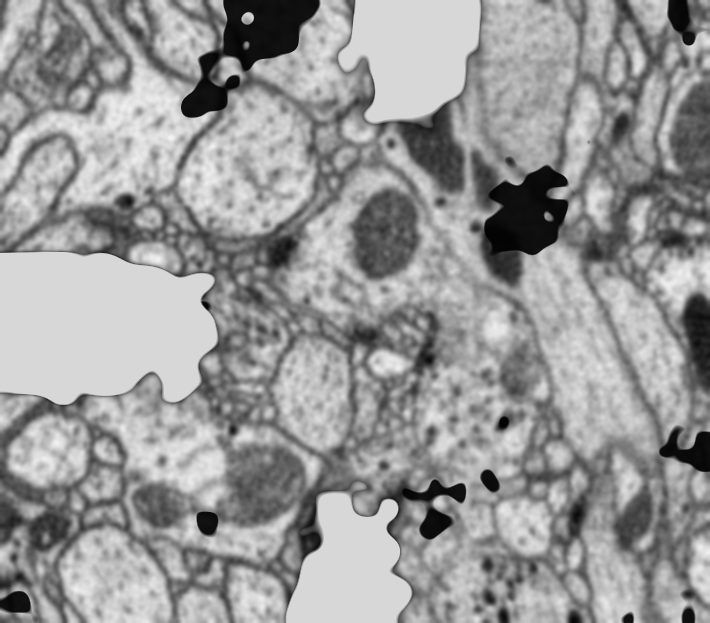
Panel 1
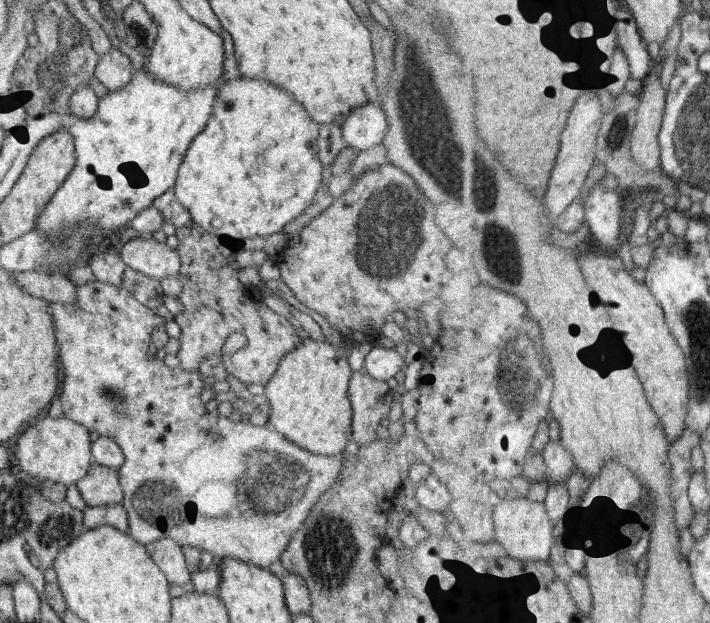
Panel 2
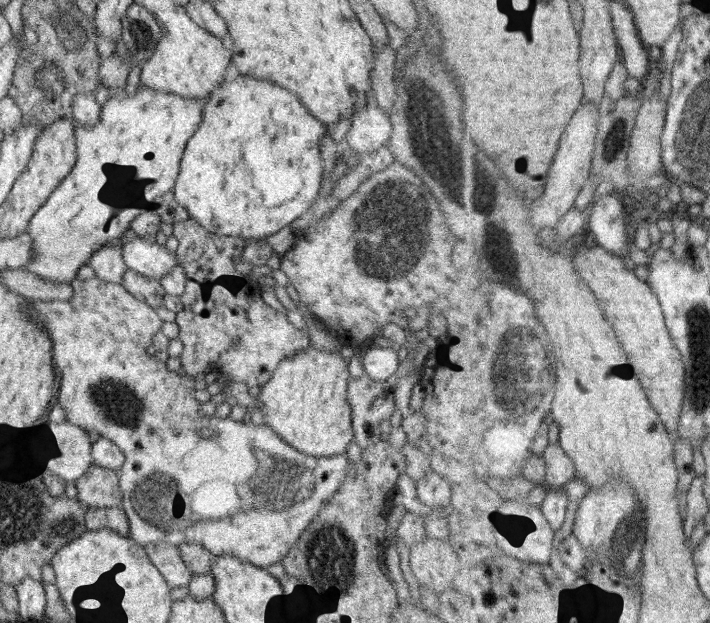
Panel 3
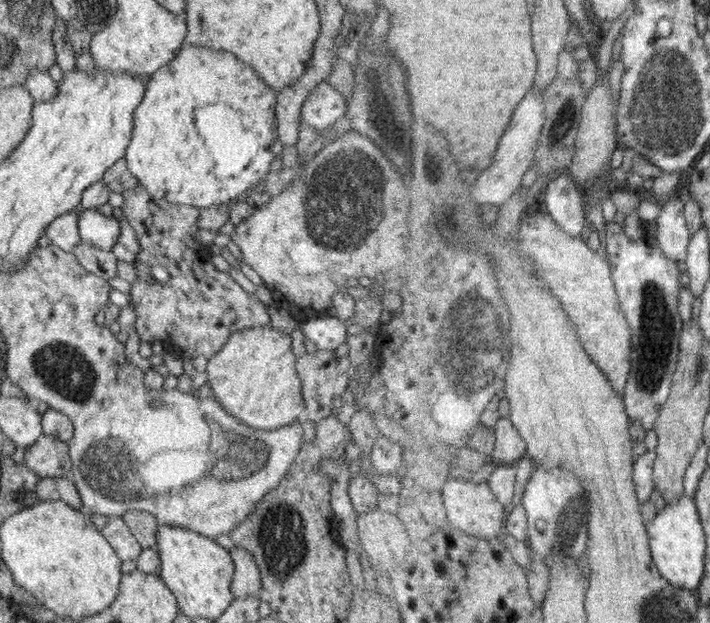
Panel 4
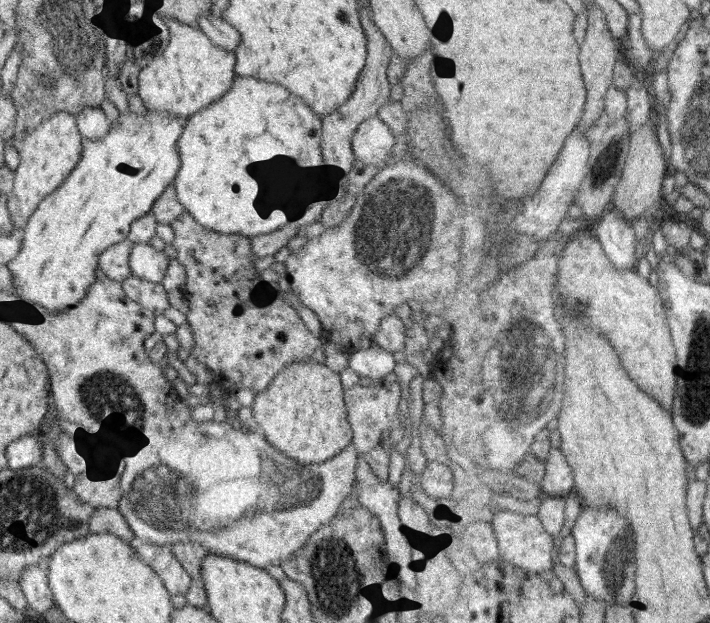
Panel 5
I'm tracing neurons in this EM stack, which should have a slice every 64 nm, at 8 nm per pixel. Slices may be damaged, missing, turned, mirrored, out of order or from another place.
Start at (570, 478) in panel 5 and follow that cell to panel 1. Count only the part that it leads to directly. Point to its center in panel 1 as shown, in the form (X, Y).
(561, 457)

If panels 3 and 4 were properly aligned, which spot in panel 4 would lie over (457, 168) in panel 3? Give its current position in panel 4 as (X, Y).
(409, 139)

